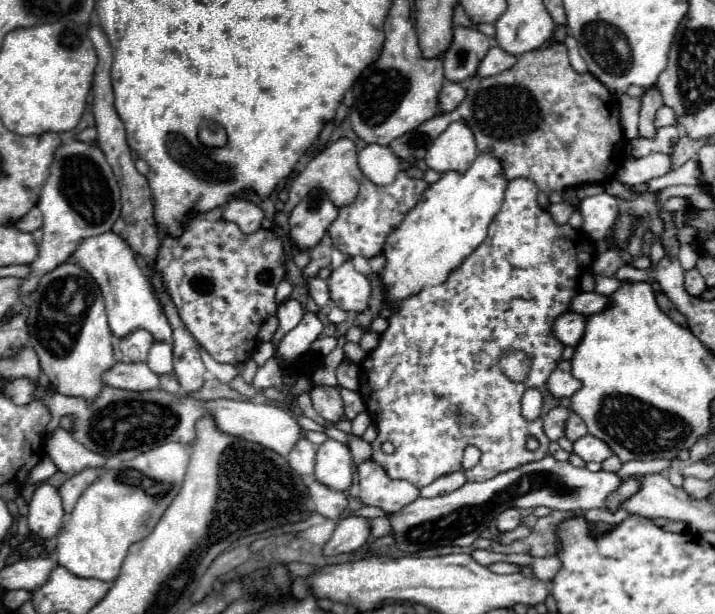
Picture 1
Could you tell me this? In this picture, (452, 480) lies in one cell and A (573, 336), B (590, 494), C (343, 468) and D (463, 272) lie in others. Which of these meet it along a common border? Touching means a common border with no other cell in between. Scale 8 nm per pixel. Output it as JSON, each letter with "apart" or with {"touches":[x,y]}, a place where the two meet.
{"A":"apart","B":{"touches":[444,493]},"C":"apart","D":{"touches":[440,477]}}

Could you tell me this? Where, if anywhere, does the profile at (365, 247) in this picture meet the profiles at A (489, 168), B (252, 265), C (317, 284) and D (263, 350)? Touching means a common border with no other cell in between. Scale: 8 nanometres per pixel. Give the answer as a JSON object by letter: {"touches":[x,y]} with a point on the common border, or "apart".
{"A":{"touches":[403,218]},"B":"apart","C":"apart","D":"apart"}

